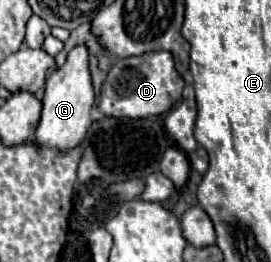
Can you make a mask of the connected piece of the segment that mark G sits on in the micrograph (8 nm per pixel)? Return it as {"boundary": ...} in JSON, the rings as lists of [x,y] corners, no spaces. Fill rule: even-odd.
{"boundary":[[[79,44],[69,50],[67,60],[61,68],[53,70],[47,78],[45,96],[43,96],[43,110],[41,110],[41,122],[35,132],[35,140],[41,146],[53,146],[53,148],[73,148],[79,146],[85,138],[87,128],[91,126],[91,108],[95,104],[95,90],[91,82],[89,72],[89,48],[85,44]]]}

